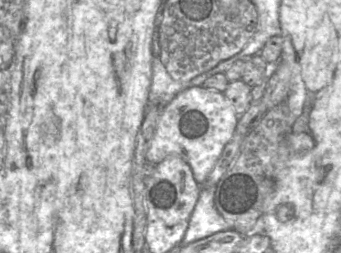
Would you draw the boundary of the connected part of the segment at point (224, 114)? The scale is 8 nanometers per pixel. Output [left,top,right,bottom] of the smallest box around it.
[146,86,238,186]

